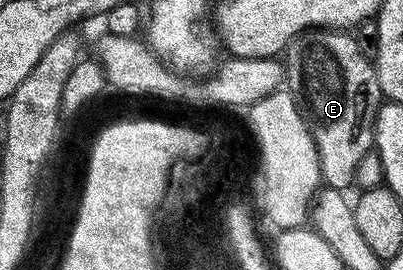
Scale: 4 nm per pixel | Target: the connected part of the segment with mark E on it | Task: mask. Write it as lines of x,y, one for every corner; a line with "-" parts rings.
321,28
303,30
285,48
284,82
294,95
294,103
298,105
316,144
323,183
332,190
349,191
354,186
360,160
374,146
374,118
378,115
380,99
383,97
375,63
360,50
353,33

